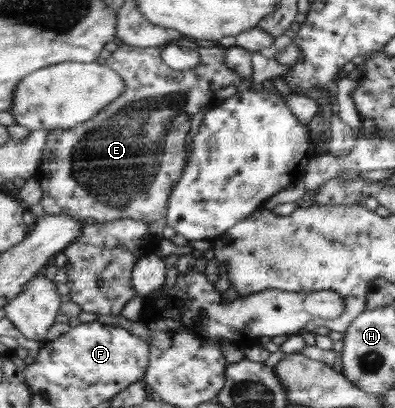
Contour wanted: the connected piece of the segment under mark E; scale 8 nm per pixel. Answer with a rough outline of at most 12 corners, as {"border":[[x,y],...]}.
{"border":[[223,46],[178,70],[105,54],[126,82],[93,119],[49,131],[45,214],[165,220],[193,117],[245,86]]}

